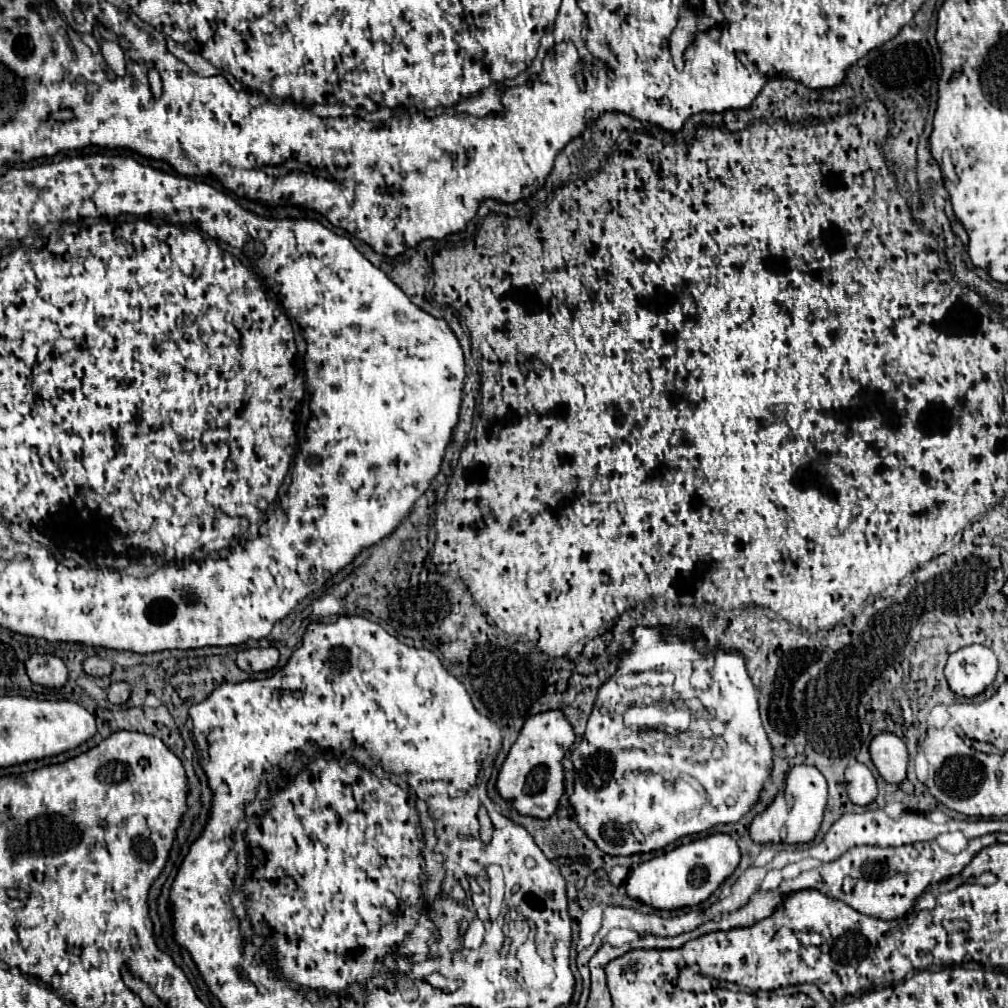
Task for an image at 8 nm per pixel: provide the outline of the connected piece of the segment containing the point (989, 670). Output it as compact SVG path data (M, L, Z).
M970 644L948 658L944 674L954 694L972 698L992 684L996 670L994 652L982 644Z

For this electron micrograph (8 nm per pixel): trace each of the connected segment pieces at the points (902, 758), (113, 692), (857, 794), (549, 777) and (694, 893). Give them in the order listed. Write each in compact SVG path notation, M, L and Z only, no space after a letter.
M882 732L874 736L870 744L870 758L886 782L900 784L906 778L908 752L906 744L896 734Z
M112 682L106 692L108 692L108 700L112 704L124 704L130 696L130 686L126 682Z
M856 762L846 768L846 792L858 806L866 806L876 798L876 780L864 764Z
M546 710L530 716L524 722L516 742L512 744L500 774L496 788L504 800L508 800L520 814L550 818L564 794L564 766L562 758L574 744L576 734L562 710Z
M712 834L690 844L676 846L668 852L654 856L652 860L640 862L630 870L626 880L626 892L632 898L650 904L660 910L674 910L682 906L696 906L704 902L738 866L740 848L728 834Z

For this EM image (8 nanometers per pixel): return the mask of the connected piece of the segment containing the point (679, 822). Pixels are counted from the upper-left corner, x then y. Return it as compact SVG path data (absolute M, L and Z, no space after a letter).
M634 628L632 636L636 638L632 650L624 654L622 666L616 676L612 676L598 692L596 706L588 718L586 734L580 742L580 746L572 752L572 762L578 772L576 784L574 784L574 794L570 796L570 802L576 810L576 818L580 828L598 844L600 850L612 856L630 856L638 852L650 852L650 850L660 850L668 846L670 842L688 836L688 834L698 834L704 832L716 824L728 824L728 822L738 822L752 804L756 804L760 790L770 774L770 764L772 764L772 748L768 742L768 736L762 728L762 720L758 714L758 694L752 686L750 680L746 680L744 674L744 684L734 684L734 686L720 686L720 668L718 668L718 658L714 658L716 668L712 668L712 698L706 700L706 708L714 708L716 720L724 724L724 732L714 738L716 746L720 752L708 752L708 750L690 750L688 746L670 748L670 744L648 744L642 740L642 736L628 736L620 738L622 730L626 728L622 722L624 712L616 712L616 678L620 674L638 674L642 670L672 670L680 674L686 666L690 666L694 660L700 660L702 654L696 654L694 646L684 644L684 640L672 636L670 632L664 632L660 636L660 630L656 628Z

